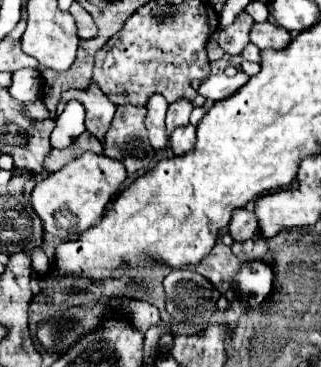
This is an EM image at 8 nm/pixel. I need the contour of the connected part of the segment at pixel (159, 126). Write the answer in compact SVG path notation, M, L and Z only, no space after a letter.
M152 94L146 102L146 118L144 118L144 124L148 128L148 140L150 144L156 148L156 150L164 149L168 141L166 133L166 110L168 110L168 104L164 100L164 96L160 94Z

